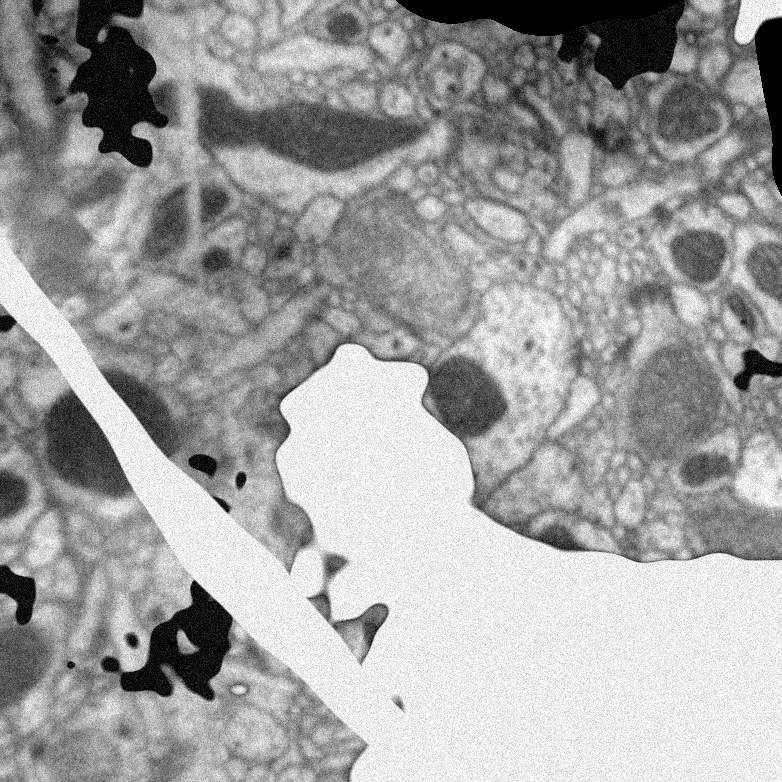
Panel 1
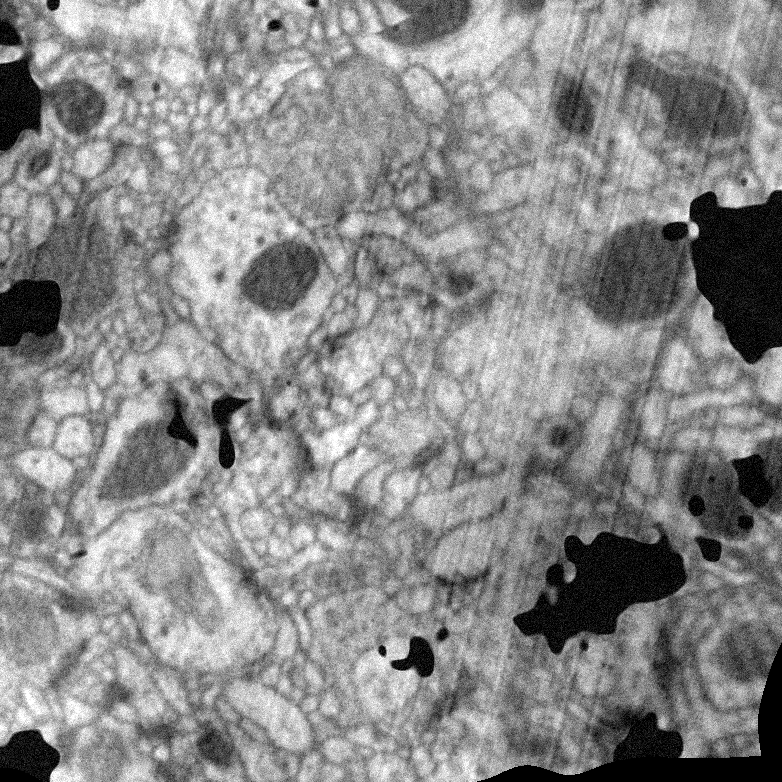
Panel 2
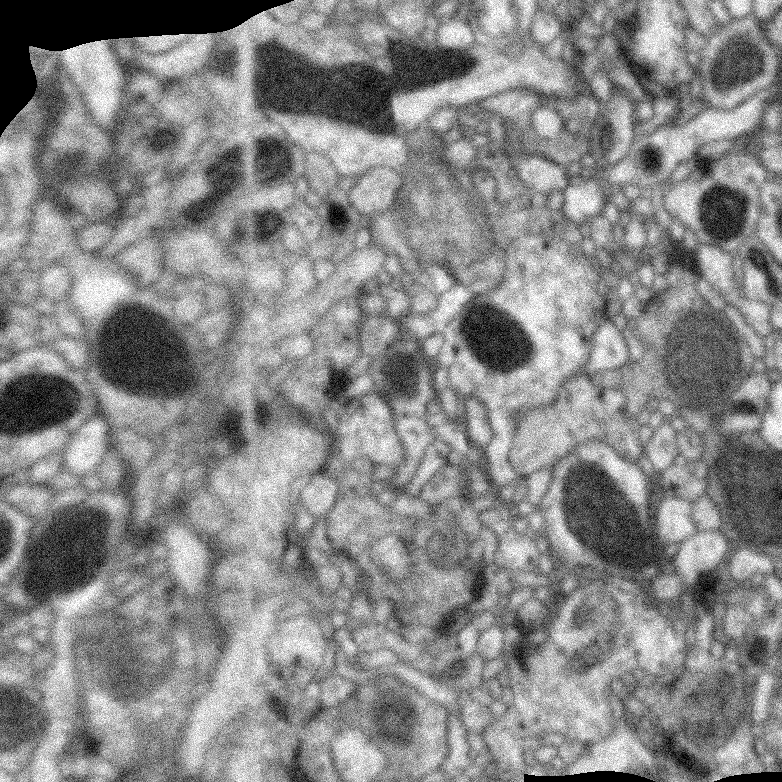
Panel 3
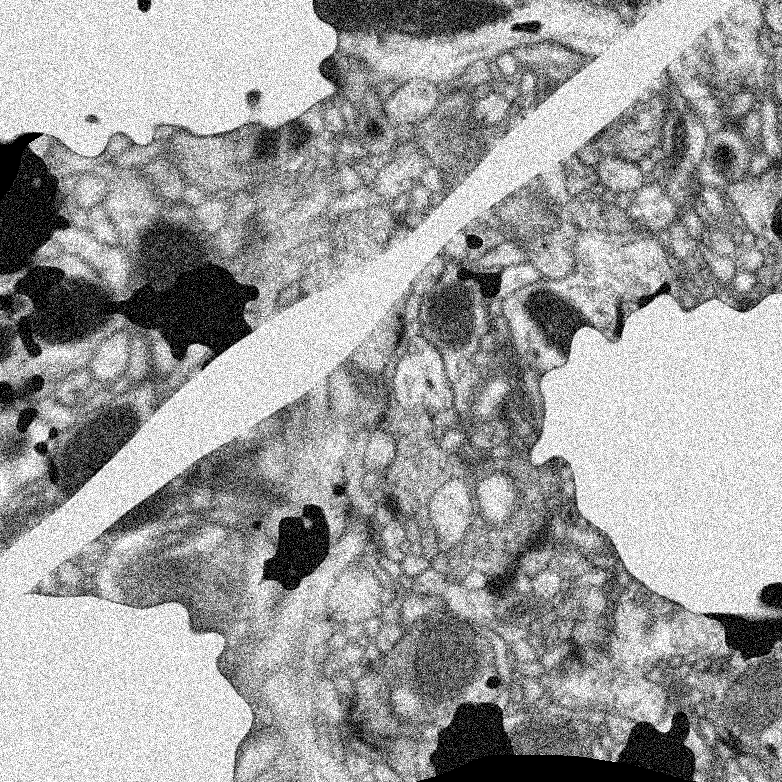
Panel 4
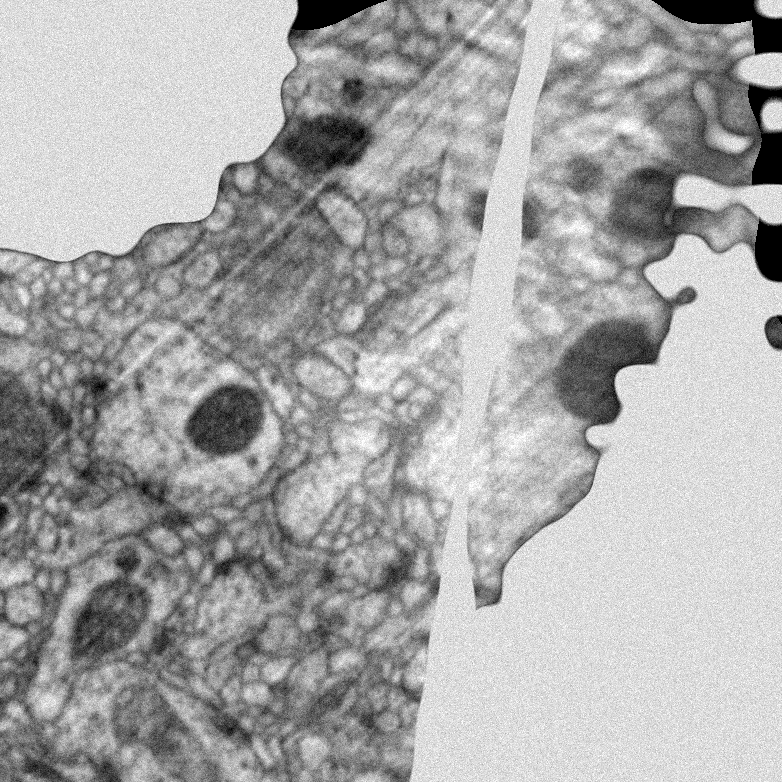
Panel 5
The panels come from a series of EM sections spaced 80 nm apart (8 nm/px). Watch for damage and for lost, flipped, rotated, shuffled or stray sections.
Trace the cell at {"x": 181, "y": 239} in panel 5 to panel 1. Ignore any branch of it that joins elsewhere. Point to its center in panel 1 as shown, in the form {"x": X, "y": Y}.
{"x": 500, "y": 220}

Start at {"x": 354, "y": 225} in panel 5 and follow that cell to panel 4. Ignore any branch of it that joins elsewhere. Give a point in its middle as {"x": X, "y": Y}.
{"x": 414, "y": 101}

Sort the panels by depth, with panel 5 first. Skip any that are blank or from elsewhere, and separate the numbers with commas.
5, 2, 1, 3, 4

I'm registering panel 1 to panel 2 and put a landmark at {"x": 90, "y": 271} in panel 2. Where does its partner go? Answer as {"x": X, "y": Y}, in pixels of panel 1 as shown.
{"x": 652, "y": 399}

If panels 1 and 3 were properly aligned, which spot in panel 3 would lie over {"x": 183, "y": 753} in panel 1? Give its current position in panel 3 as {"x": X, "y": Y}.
{"x": 228, "y": 656}

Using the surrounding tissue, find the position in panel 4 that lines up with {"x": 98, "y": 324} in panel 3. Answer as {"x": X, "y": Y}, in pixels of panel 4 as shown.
{"x": 129, "y": 230}

